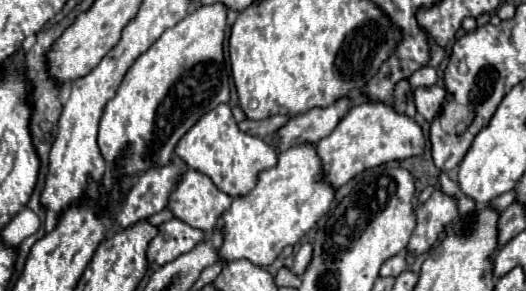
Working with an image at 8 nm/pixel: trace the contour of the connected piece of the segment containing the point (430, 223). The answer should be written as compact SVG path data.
M436 190L424 204L418 204L414 208L414 214L416 228L406 246L406 252L420 256L426 254L436 244L440 232L450 222L454 222L454 218L458 218L458 208L450 196L444 196L440 190Z

